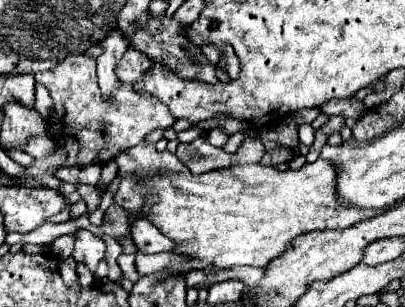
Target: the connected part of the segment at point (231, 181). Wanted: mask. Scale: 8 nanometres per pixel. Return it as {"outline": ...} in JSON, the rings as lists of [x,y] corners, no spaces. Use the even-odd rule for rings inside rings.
{"outline":[[[140,143],[132,149],[122,151],[116,157],[120,183],[118,191],[114,193],[114,203],[120,205],[128,217],[134,221],[136,217],[144,217],[154,227],[160,229],[162,235],[170,237],[176,247],[172,253],[186,255],[186,263],[170,263],[166,267],[168,275],[184,275],[192,269],[226,269],[236,265],[250,265],[250,267],[266,267],[274,257],[284,253],[290,241],[298,235],[310,231],[324,231],[324,229],[346,229],[352,227],[380,211],[360,211],[346,207],[336,197],[336,169],[324,159],[314,163],[302,165],[298,171],[276,171],[274,167],[266,165],[240,165],[230,169],[208,171],[202,175],[190,175],[190,169],[172,153],[156,151],[154,145]]]}

